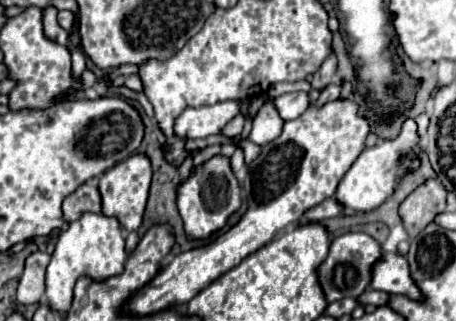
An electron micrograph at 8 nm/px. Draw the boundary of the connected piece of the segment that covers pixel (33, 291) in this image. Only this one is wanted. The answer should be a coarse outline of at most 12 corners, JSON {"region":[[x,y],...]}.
{"region":[[36,251],[26,259],[18,303],[44,299],[44,273],[50,255]]}

